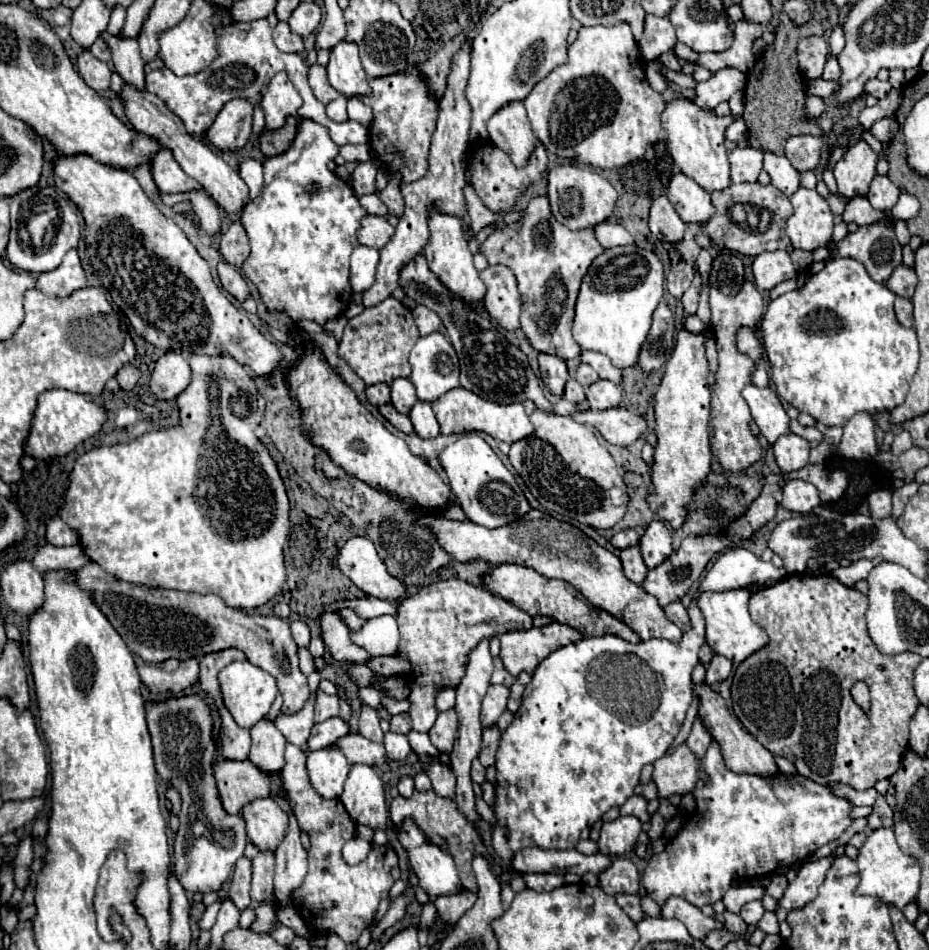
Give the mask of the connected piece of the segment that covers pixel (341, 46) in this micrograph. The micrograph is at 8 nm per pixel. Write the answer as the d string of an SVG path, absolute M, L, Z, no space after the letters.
M340 41L336 47L332 47L326 69L330 85L344 97L366 97L372 93L358 57L358 47L354 47L354 43Z

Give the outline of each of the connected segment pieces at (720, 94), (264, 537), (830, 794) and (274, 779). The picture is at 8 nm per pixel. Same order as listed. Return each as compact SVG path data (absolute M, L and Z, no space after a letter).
M724 67L722 71L714 73L708 81L696 85L694 103L710 111L720 101L728 101L738 89L744 89L744 85L746 85L746 73L742 73L736 67Z
M194 353L188 363L192 381L178 395L180 425L144 433L126 445L96 447L78 457L60 517L78 533L88 559L118 579L148 587L214 593L228 607L254 609L282 591L284 545L290 533L284 481L270 451L254 435L264 417L264 397L248 371L228 353Z
M714 741L710 743L704 759L700 761L700 767L708 775L708 779L700 781L694 787L696 811L672 837L666 849L662 853L652 855L642 875L642 887L658 905L674 895L686 899L694 907L714 905L724 897L734 879L766 877L780 867L790 867L792 863L814 853L818 847L838 839L854 821L850 815L854 805L846 797L836 797L830 785L814 783L800 773L776 773L772 777L732 773L730 769L726 769L720 749Z
M218 761L214 775L228 813L240 813L246 803L274 795L280 785L278 773L266 773L250 761Z

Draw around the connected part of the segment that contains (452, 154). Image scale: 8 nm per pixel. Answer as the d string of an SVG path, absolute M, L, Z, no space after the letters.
M464 47L452 63L452 71L448 75L448 87L444 97L440 99L440 113L438 113L438 127L432 135L430 145L430 167L428 173L412 183L402 183L400 193L404 197L404 213L396 225L396 233L392 235L390 243L380 249L380 263L376 269L376 281L370 289L364 291L364 307L378 305L382 299L390 297L392 291L398 287L398 271L402 263L408 263L418 255L426 239L430 237L428 223L426 223L426 207L430 203L438 203L442 211L450 211L450 215L462 217L466 213L466 199L464 199L464 169L462 169L462 153L468 149L468 133L470 133L470 103L466 99L466 79L470 75L470 47Z

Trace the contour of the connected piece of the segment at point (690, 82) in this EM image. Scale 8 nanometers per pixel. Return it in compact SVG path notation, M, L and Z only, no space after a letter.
M660 63L660 67L662 67L662 73L664 73L670 81L674 81L676 85L680 85L680 87L694 87L694 85L696 85L696 81L694 81L694 77L692 77L692 75L684 75L684 73L670 71L670 69L668 69L668 67L664 67L662 63Z

